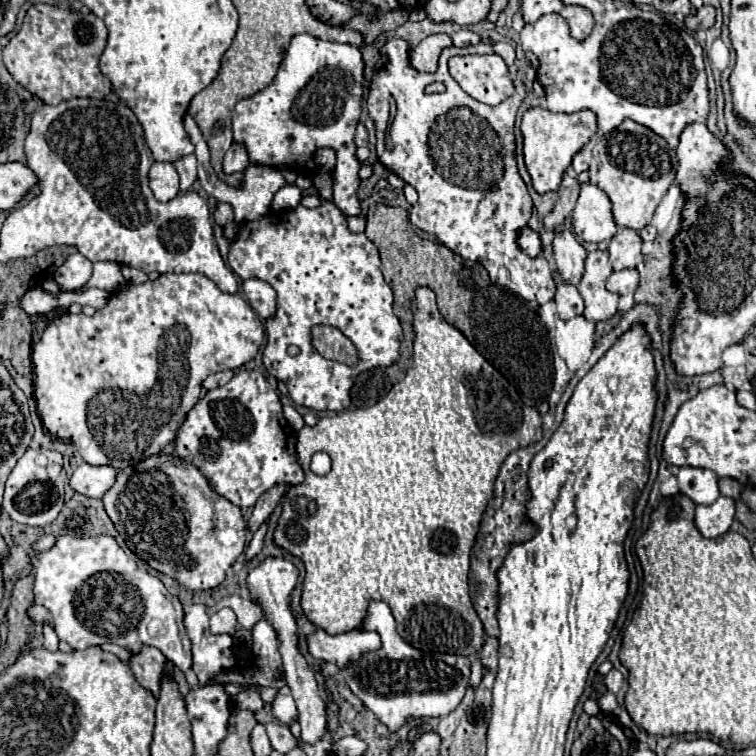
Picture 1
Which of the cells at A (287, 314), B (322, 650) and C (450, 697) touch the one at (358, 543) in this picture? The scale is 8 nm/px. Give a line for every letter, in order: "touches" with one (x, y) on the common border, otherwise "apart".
A: touches (334, 412)
B: touches (337, 633)
C: touches (400, 635)

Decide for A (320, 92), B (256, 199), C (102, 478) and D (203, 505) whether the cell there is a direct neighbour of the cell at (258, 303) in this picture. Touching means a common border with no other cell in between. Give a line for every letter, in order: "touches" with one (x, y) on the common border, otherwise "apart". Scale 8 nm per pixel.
A: apart
B: apart
C: apart
D: apart

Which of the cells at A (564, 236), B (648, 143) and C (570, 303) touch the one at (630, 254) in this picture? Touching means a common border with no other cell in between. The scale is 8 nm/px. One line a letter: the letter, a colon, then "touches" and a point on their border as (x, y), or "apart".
A: apart
B: touches (629, 228)
C: apart

